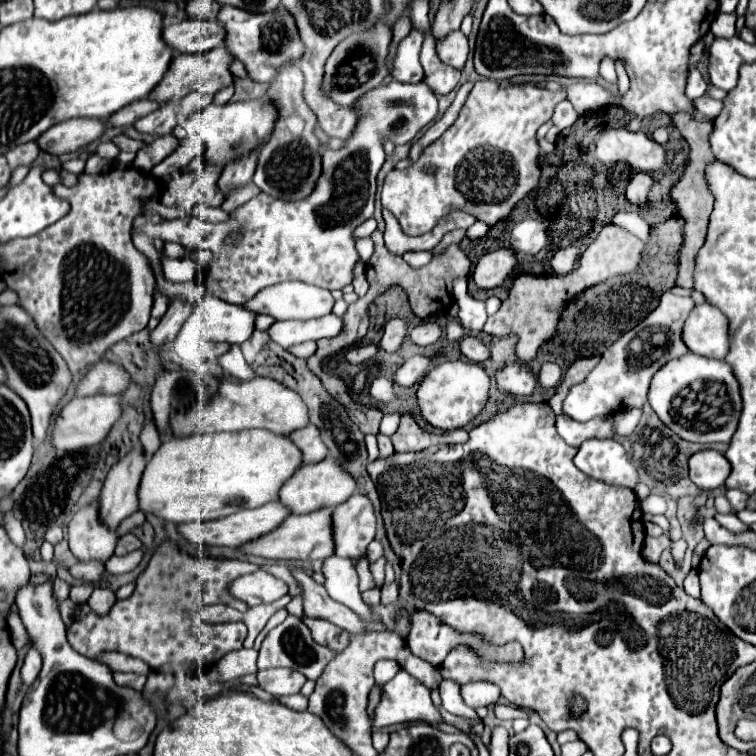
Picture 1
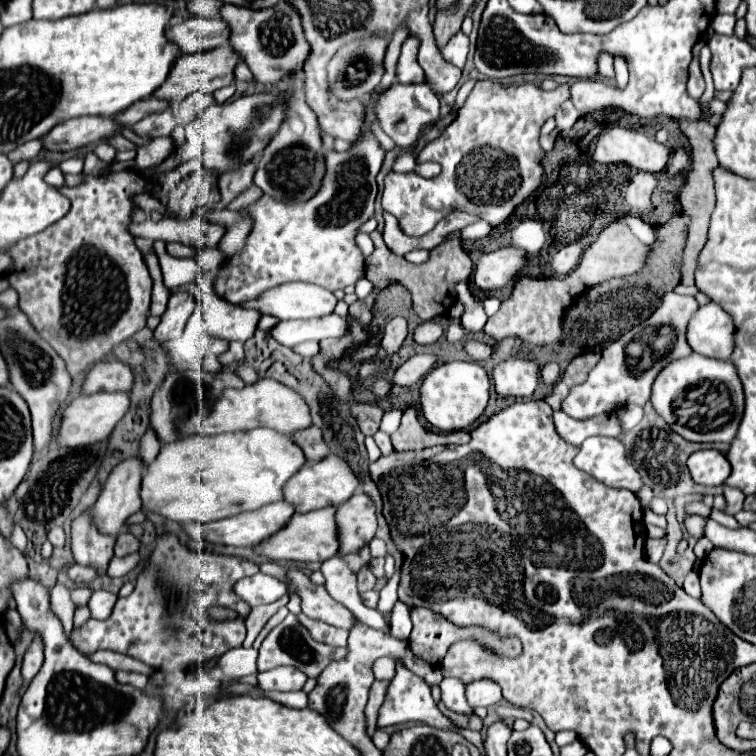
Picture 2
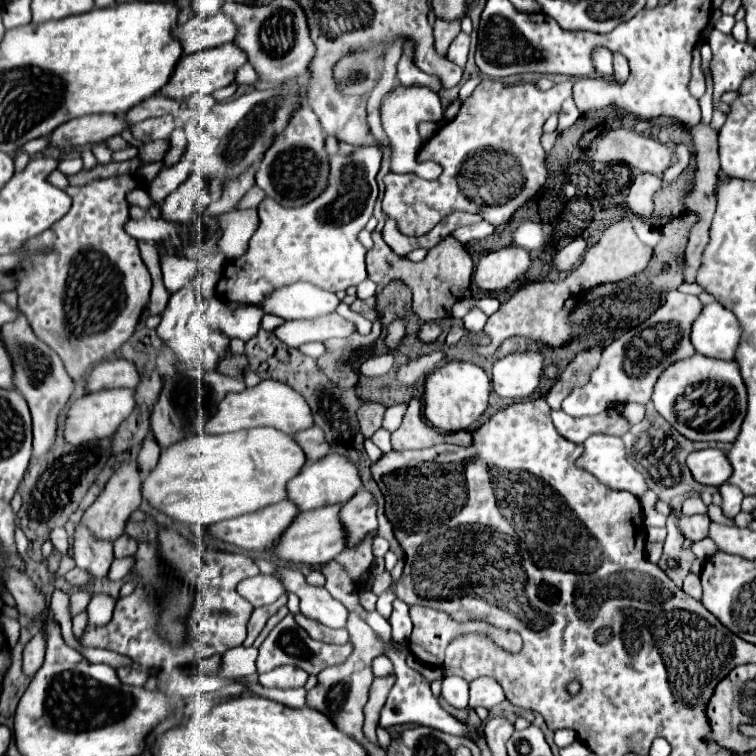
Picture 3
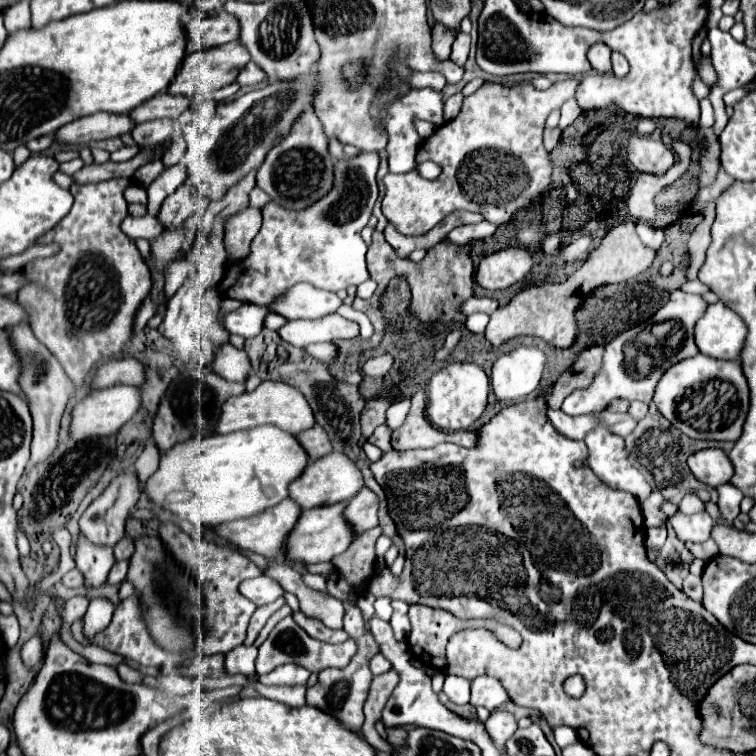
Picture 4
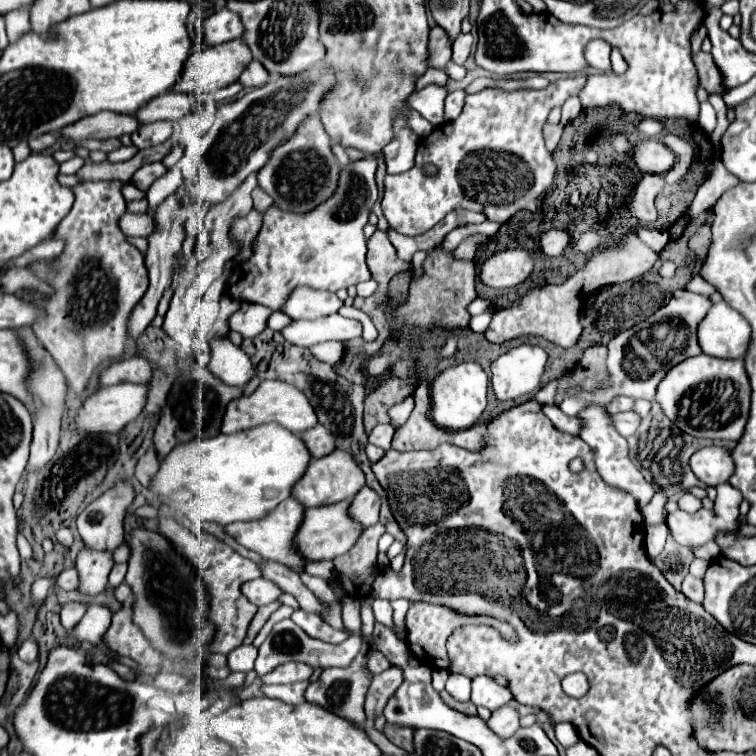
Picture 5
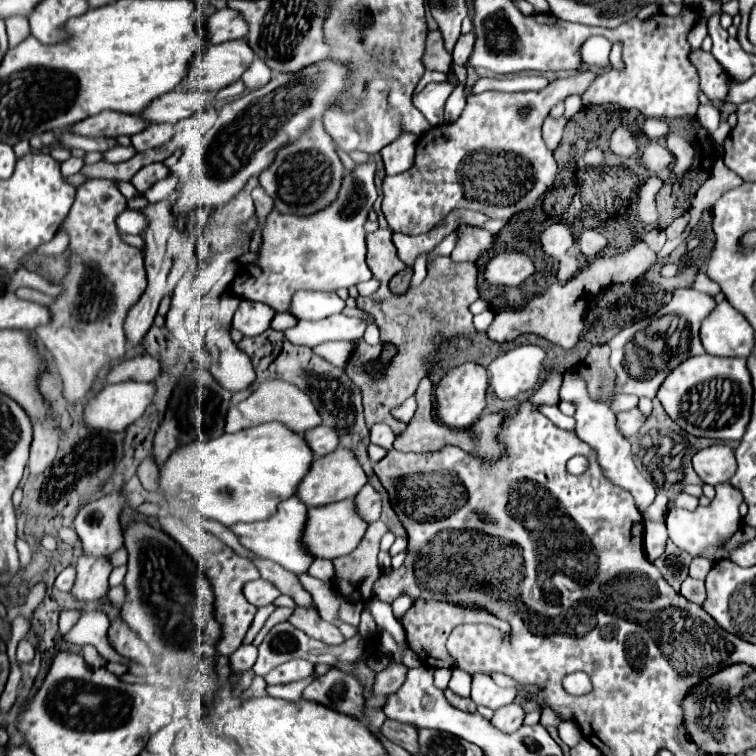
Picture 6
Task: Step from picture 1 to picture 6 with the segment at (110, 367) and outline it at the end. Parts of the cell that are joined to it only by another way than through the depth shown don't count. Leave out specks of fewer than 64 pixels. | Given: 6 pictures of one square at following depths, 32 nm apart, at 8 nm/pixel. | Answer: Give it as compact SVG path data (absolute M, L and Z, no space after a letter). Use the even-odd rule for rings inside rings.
M136 356L130 360L124 360L116 364L108 374L106 374L106 384L116 384L116 382L154 382L156 376L160 374L160 362L150 358L150 356Z

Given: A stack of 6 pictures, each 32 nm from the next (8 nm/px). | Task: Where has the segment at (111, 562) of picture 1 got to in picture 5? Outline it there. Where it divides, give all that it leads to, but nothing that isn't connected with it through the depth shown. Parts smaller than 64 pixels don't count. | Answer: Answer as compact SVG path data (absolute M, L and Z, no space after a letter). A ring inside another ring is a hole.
M127 563L116 564L109 574L108 584L112 587L120 585L126 576L128 565Z

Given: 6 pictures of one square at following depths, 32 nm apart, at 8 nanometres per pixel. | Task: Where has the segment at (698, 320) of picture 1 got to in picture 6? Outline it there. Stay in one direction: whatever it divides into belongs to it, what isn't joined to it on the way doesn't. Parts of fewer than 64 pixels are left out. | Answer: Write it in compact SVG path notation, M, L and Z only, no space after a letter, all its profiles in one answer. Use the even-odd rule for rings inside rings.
M720 302L708 318L704 318L704 324L700 326L700 342L712 356L746 358L754 346L754 330L736 308L728 302Z

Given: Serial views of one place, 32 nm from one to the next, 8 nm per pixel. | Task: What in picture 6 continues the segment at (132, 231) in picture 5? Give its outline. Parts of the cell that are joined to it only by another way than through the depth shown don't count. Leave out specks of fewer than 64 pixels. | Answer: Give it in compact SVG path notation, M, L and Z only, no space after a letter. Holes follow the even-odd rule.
M124 210L118 216L118 228L124 234L136 234L136 236L140 236L140 232L144 232L144 216L140 216L140 212Z

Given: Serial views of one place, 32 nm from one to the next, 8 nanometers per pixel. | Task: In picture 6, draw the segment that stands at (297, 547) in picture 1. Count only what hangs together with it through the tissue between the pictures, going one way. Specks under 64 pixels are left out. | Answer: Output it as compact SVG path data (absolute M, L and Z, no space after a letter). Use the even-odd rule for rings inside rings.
M340 500L334 504L308 508L308 524L304 528L304 548L308 548L308 554L314 558L328 558L334 560L338 556L350 554L356 544L362 540L368 524L356 514L354 500Z

